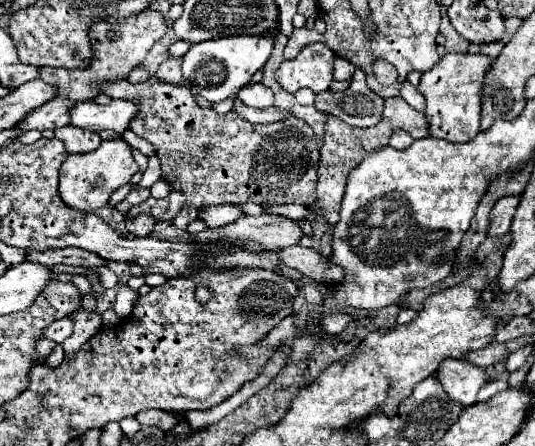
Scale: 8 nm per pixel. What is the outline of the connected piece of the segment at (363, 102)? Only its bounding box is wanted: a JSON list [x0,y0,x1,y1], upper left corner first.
[314,69,384,127]

